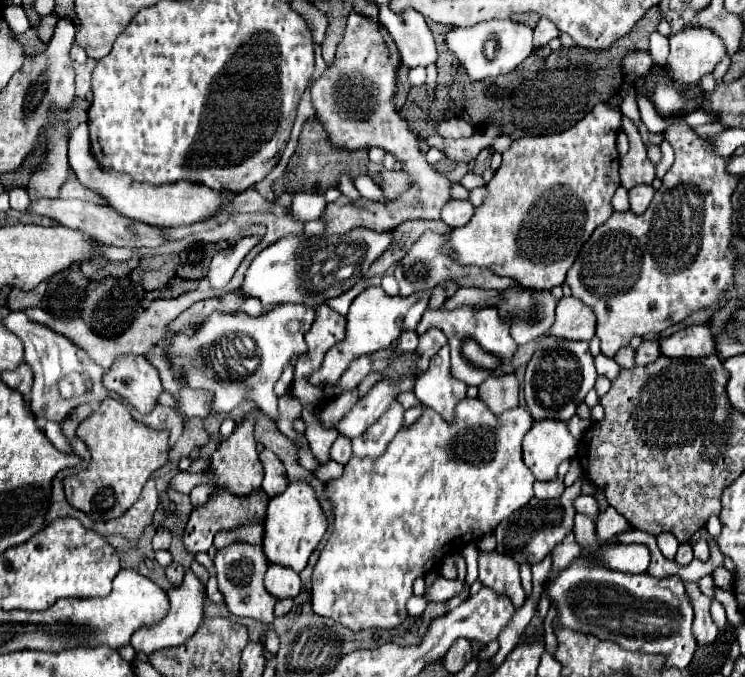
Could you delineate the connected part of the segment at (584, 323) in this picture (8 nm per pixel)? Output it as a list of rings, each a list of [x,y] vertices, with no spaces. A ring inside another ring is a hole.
[[[562,298],[556,308],[556,322],[550,328],[552,336],[566,340],[592,340],[596,332],[596,316],[592,308],[576,298]]]

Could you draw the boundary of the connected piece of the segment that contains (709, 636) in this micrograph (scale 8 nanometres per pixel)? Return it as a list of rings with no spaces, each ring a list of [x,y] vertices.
[[[686,582],[686,594],[692,602],[694,608],[694,624],[692,624],[692,632],[698,640],[698,644],[712,644],[716,640],[718,628],[710,616],[710,604],[712,600],[708,596],[704,596],[698,588],[698,582]]]

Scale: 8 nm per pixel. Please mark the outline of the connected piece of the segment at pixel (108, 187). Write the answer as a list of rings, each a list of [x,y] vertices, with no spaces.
[[[86,122],[78,125],[70,133],[68,160],[78,182],[84,188],[100,194],[114,212],[118,212],[120,216],[126,216],[130,220],[154,224],[160,228],[178,228],[178,226],[202,222],[202,220],[214,216],[220,210],[220,206],[224,204],[224,200],[232,198],[230,192],[216,192],[216,190],[210,190],[206,186],[198,186],[198,184],[184,182],[184,180],[176,182],[176,184],[166,184],[166,186],[152,186],[152,184],[136,184],[128,174],[104,170],[92,154]]]

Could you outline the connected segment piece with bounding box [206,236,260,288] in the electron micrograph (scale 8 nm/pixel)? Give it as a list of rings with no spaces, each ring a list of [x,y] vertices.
[[[248,236],[248,238],[238,240],[234,246],[218,252],[212,258],[212,264],[210,264],[208,274],[206,274],[206,280],[210,282],[210,288],[224,288],[230,282],[230,278],[234,276],[234,270],[238,268],[238,264],[244,260],[244,256],[258,242],[260,242],[258,236]]]

